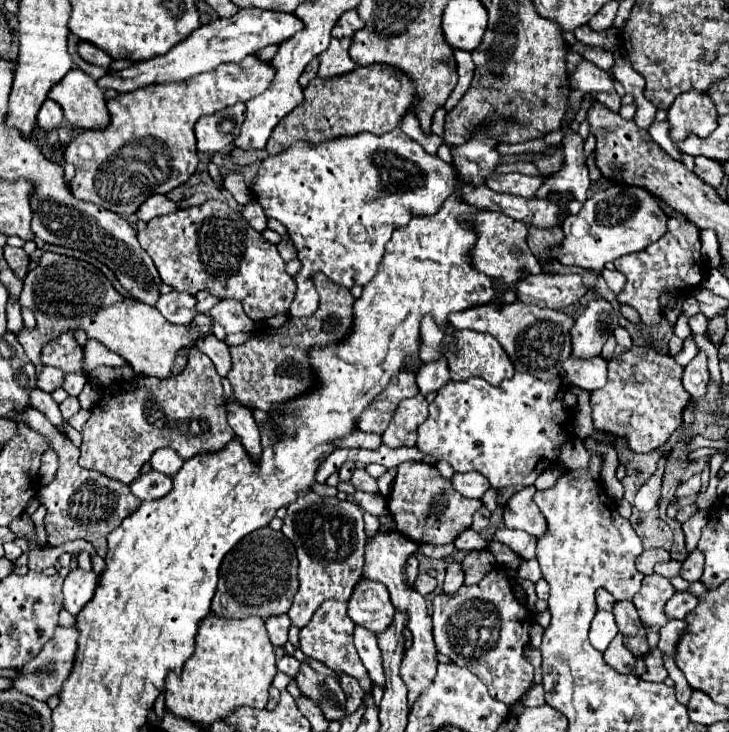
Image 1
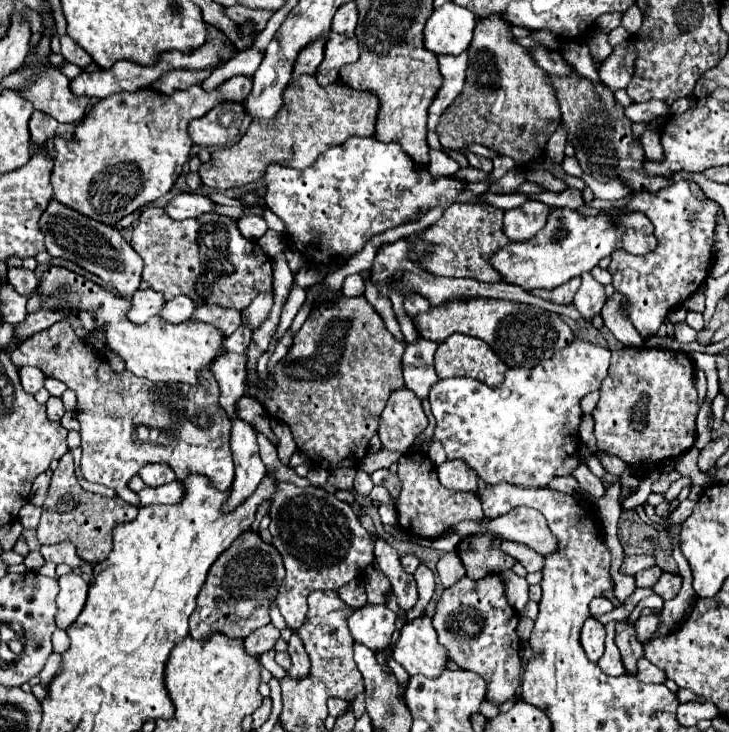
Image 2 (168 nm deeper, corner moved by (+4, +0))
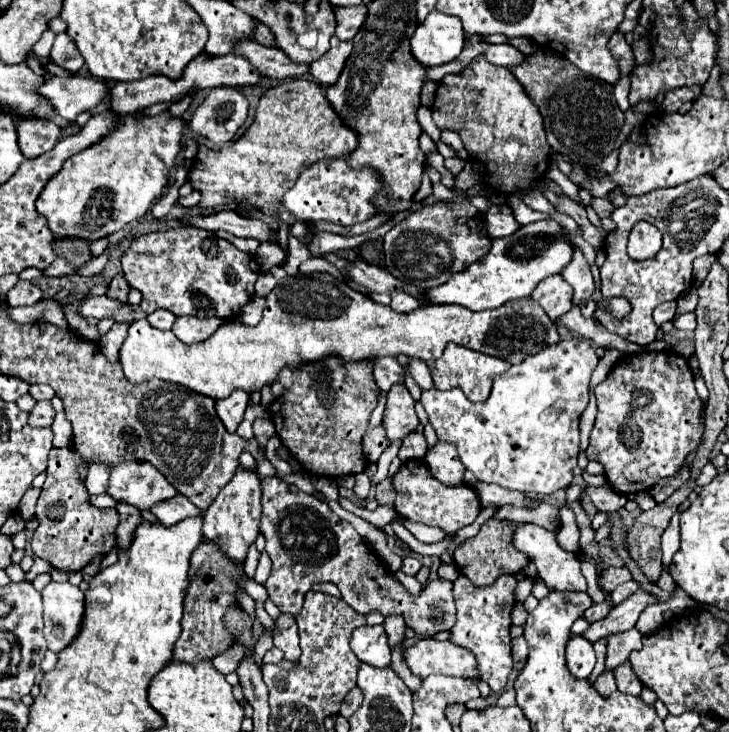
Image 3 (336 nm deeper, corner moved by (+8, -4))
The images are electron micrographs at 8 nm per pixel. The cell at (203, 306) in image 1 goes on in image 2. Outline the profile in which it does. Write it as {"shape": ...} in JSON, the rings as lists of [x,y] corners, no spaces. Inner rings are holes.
{"shape":[[[177,296],[165,304],[165,308],[161,310],[161,316],[171,324],[179,324],[179,322],[189,320],[191,314],[195,312],[195,308],[197,306],[195,306],[195,302],[191,302],[191,298]]]}

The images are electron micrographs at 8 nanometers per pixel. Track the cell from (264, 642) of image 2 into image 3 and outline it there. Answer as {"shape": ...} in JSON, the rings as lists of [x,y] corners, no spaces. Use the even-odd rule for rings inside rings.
{"shape":[[[233,644],[227,652],[211,658],[211,664],[213,664],[215,670],[219,670],[221,674],[231,674],[231,672],[235,672],[235,668],[239,666],[239,662],[241,662],[241,658],[243,658],[245,654],[247,654],[247,650],[243,650],[243,646]]]}

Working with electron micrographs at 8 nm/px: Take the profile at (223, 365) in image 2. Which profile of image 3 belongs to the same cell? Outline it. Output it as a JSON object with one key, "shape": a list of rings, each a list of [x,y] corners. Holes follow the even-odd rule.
{"shape":[[[235,390],[231,396],[227,396],[227,398],[223,398],[223,400],[215,400],[217,416],[219,416],[221,422],[225,424],[227,432],[233,434],[233,432],[237,430],[237,426],[239,426],[241,420],[243,420],[247,402],[249,402],[249,394],[243,392],[243,390]]]}

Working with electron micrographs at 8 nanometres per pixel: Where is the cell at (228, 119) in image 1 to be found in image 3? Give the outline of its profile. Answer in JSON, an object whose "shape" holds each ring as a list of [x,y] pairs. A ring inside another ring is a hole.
{"shape":[[[213,88],[191,118],[191,130],[213,144],[233,140],[249,116],[249,102],[237,88]]]}

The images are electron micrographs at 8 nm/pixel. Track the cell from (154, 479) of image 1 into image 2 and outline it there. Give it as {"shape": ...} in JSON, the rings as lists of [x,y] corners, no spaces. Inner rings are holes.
{"shape":[[[175,480],[175,482],[169,482],[167,486],[157,486],[157,488],[145,486],[137,496],[139,496],[141,506],[175,504],[175,502],[179,502],[183,498],[183,484]]]}

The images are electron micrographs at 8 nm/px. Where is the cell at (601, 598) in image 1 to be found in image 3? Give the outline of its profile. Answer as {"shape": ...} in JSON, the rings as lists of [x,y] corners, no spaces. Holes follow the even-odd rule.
{"shape":[[[601,602],[601,604],[591,604],[587,610],[585,610],[585,620],[587,622],[597,622],[597,620],[603,620],[611,610],[611,604],[609,602]]]}

